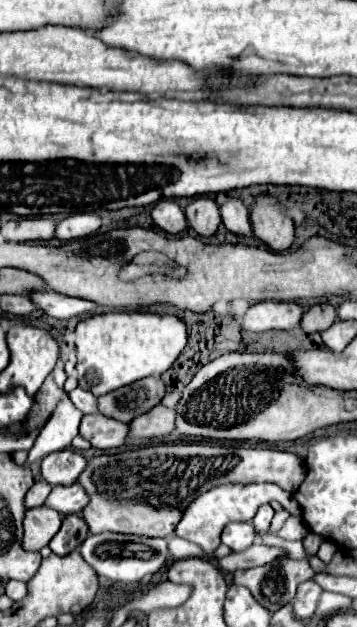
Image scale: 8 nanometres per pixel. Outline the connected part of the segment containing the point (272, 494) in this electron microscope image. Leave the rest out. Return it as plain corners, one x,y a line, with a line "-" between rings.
222,484
222,486
214,486
188,504
182,520
176,526
176,536
202,546
206,552
212,552
220,544
220,534
226,524
230,524
232,520
252,520
256,510
264,502
272,502
272,500
278,500
290,514
300,514
300,506
292,498
292,494
280,490
276,484

